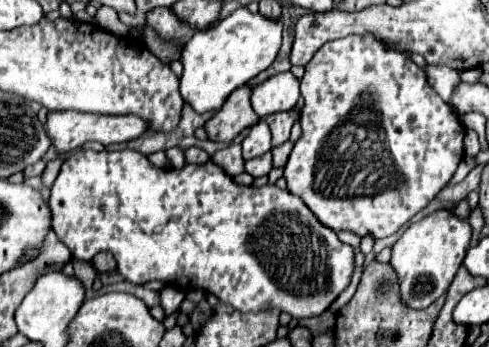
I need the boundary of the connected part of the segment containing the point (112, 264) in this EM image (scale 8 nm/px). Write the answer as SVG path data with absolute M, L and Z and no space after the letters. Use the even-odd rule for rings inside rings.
M108 252L96 254L94 260L92 260L92 264L94 264L94 268L96 268L98 272L112 272L112 270L116 270L116 260L114 260L114 256L108 254Z

